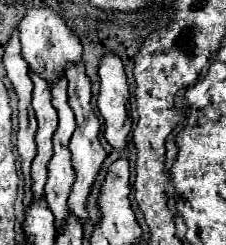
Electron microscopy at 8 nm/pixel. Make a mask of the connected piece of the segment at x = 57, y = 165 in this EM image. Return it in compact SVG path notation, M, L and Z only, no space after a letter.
M65 75L55 79L51 87L51 95L53 95L53 107L59 113L59 127L53 135L53 157L47 165L49 175L45 185L45 197L47 197L49 209L55 215L55 225L59 227L59 219L67 215L67 197L71 191L71 183L75 179L73 167L71 167L71 153L69 153L69 139L75 131L75 119L67 99Z

